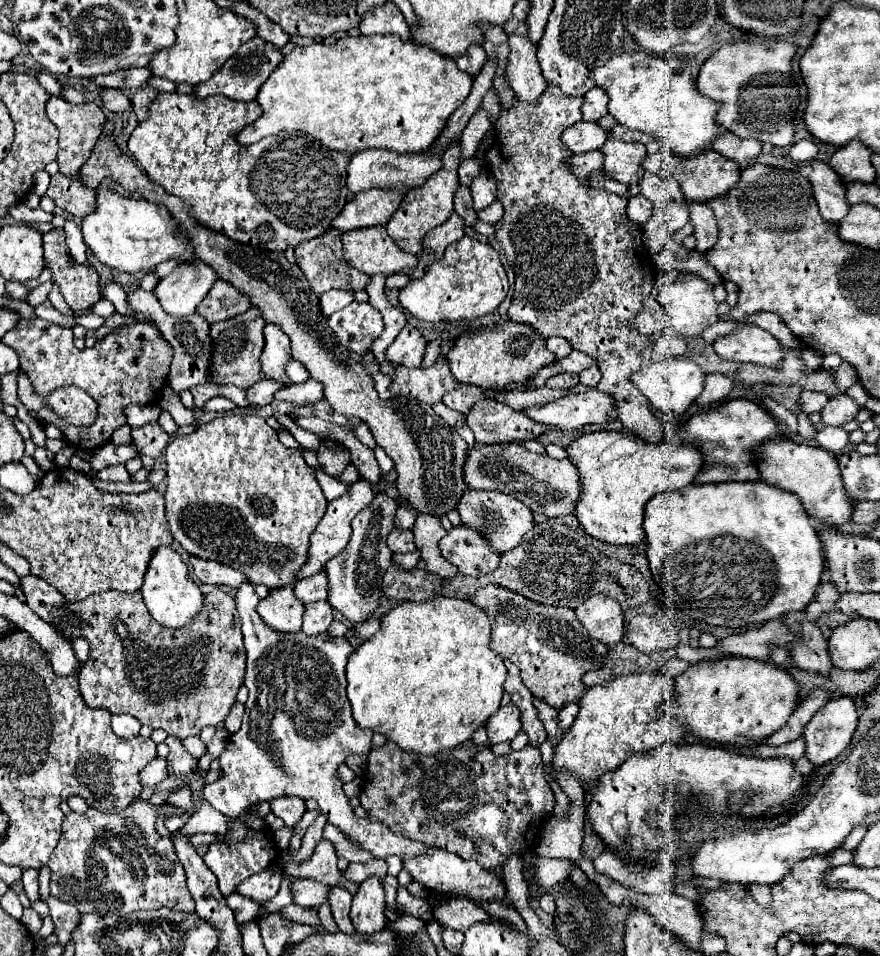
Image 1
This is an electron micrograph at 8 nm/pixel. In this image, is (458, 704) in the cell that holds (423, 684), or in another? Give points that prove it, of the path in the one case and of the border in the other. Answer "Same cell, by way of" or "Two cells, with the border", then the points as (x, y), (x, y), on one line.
Same cell, by way of (447, 685)

